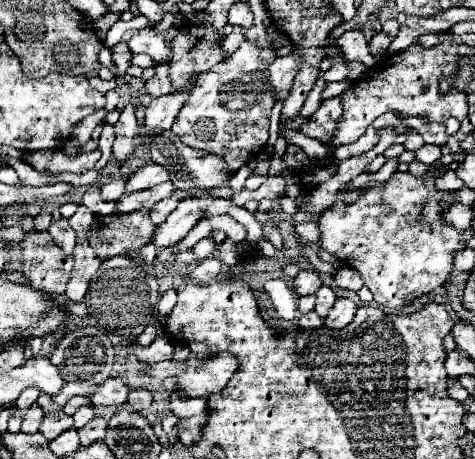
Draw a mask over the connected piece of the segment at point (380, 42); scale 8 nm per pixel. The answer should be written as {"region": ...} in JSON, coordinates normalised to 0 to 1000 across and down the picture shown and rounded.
{"region":[[[804,68],[798,74],[792,74],[781,87],[781,118],[789,124],[804,120],[815,111],[827,87],[827,83],[815,78]]]}

